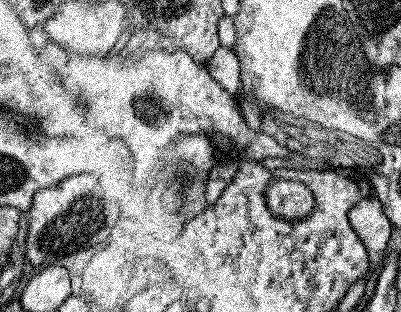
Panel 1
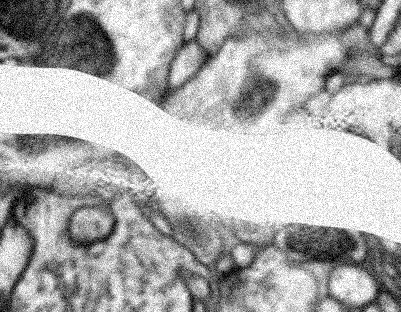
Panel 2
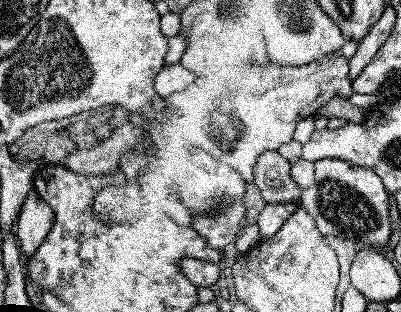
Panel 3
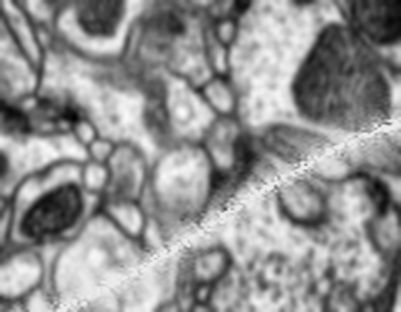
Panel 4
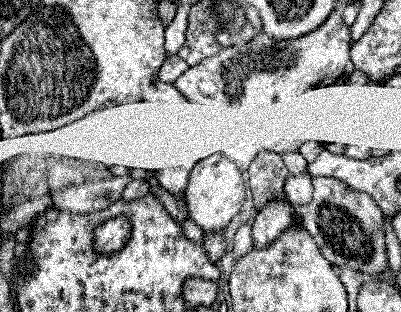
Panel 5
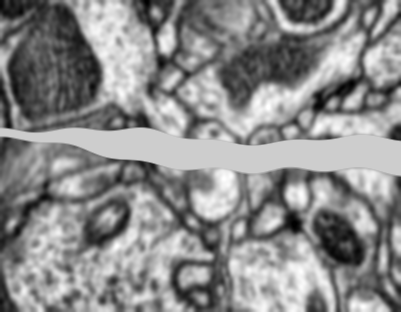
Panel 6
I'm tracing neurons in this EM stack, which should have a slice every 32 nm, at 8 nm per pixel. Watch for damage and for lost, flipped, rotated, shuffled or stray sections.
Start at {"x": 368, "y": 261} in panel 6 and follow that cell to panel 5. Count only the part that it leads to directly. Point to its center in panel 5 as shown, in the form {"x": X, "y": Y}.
{"x": 345, "y": 225}

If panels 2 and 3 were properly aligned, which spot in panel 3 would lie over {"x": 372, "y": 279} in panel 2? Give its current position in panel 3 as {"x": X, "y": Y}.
{"x": 394, "y": 273}

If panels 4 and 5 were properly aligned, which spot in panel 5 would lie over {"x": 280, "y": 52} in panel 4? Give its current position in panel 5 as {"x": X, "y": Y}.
{"x": 109, "y": 33}

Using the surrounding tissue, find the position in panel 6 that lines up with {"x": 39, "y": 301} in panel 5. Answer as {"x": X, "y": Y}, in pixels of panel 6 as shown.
{"x": 25, "y": 285}

